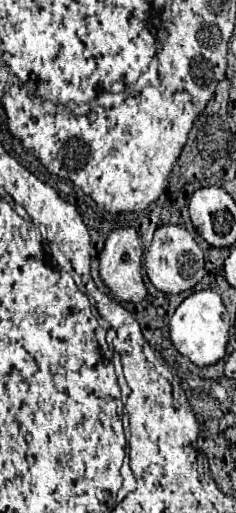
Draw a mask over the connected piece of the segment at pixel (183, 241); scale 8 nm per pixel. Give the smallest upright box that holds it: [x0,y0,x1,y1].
[146,226,204,294]

